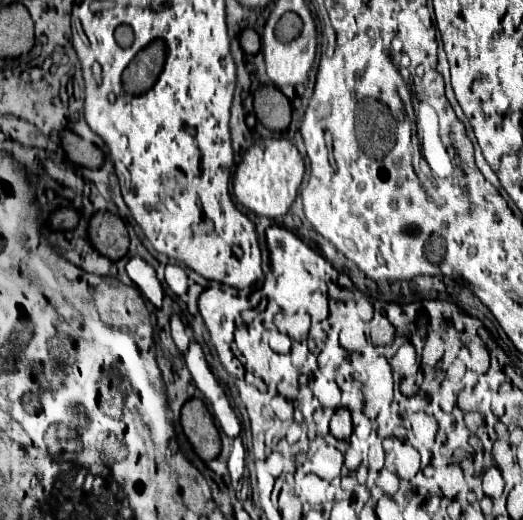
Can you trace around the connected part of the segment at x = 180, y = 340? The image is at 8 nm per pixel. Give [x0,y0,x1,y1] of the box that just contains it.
[171,316,189,352]

